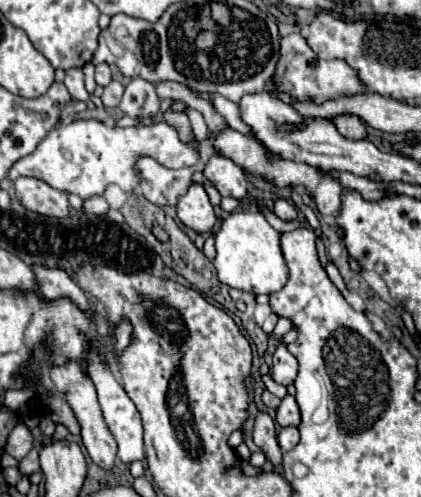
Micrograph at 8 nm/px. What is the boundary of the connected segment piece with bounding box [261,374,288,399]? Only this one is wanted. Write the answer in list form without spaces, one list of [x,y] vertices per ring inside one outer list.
[[[269,374],[262,375],[261,379],[265,384],[266,388],[278,398],[283,399],[286,396],[286,394],[288,394],[286,387],[274,382],[274,380]]]

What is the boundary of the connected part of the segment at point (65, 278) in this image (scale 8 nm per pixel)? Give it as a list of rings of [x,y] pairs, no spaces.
[[[32,265],[34,279],[46,299],[56,299],[56,297],[72,297],[80,305],[80,309],[90,309],[84,291],[76,285],[76,281],[64,271],[56,267],[46,267],[46,265]]]

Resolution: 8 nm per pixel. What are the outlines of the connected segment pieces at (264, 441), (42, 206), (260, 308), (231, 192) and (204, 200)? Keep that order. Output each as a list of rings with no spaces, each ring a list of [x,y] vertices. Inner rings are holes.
[[[258,413],[256,425],[254,425],[254,443],[260,447],[260,451],[266,455],[266,459],[278,467],[282,463],[282,449],[276,439],[276,425],[270,419],[268,413]]]
[[[20,177],[14,185],[26,209],[32,209],[40,215],[68,217],[68,195],[64,191],[58,191],[34,177]]]
[[[268,295],[268,303],[258,303],[258,299],[256,299],[256,307],[254,312],[254,319],[258,325],[262,326],[264,321],[271,313],[271,308],[269,305],[269,295]]]
[[[214,155],[208,161],[204,175],[214,183],[214,187],[222,197],[234,197],[238,201],[248,197],[246,171],[240,165],[236,165],[232,159],[224,155]]]
[[[192,183],[188,191],[178,199],[176,203],[178,217],[184,225],[192,227],[196,233],[206,233],[214,227],[216,215],[212,209],[212,203],[208,201],[208,193],[204,185]]]

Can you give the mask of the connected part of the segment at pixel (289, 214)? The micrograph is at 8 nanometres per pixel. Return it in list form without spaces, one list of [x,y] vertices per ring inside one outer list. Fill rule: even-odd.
[[[278,199],[278,201],[274,203],[274,213],[276,213],[280,219],[284,219],[284,221],[290,221],[290,219],[296,219],[296,217],[298,217],[296,207],[294,207],[292,203],[284,201],[284,199]]]

